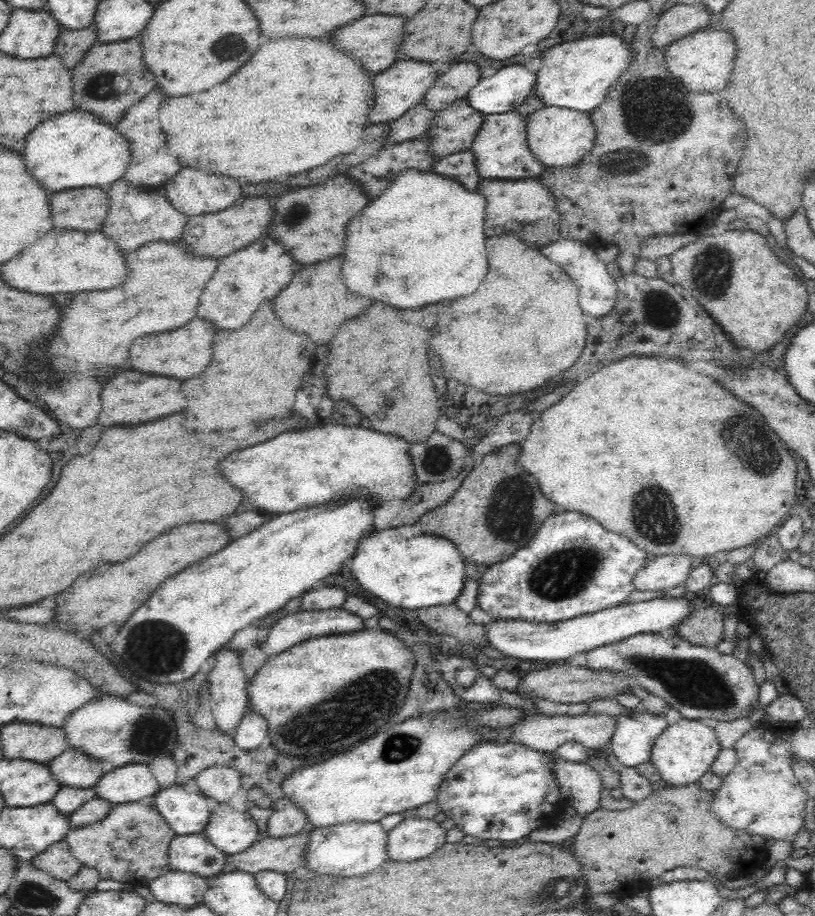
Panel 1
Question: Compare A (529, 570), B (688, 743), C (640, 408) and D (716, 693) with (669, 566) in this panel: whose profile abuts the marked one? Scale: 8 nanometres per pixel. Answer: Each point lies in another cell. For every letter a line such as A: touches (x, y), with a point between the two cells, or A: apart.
A: touches (635, 573)
B: apart
C: touches (673, 554)
D: apart

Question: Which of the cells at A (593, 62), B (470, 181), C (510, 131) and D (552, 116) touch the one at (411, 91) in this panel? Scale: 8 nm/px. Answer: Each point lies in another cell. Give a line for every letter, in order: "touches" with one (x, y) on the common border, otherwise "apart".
A: apart
B: apart
C: apart
D: apart

